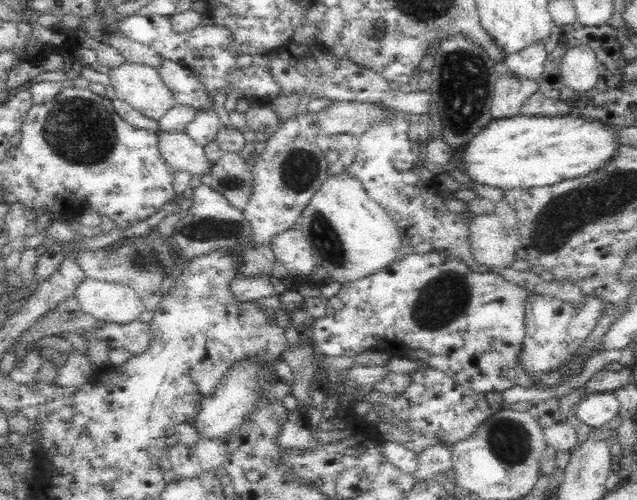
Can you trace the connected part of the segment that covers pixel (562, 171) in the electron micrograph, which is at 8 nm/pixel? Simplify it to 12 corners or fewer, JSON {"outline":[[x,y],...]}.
{"outline":[[578,113],[490,119],[460,160],[485,192],[598,172],[614,126]]}

